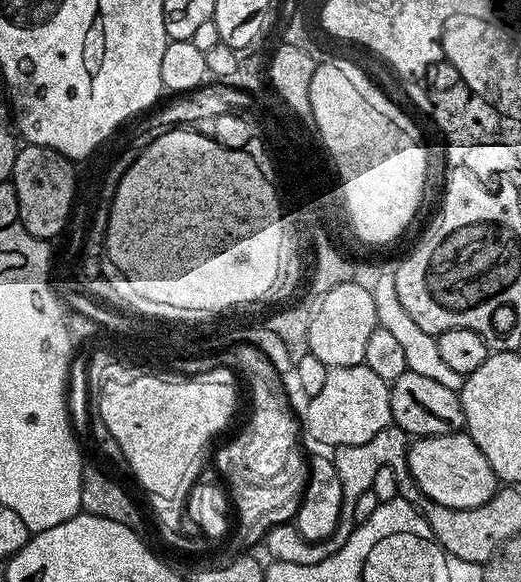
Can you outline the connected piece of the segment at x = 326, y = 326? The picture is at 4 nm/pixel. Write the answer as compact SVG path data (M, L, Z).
M360 280L340 283L337 287L327 290L320 298L317 307L312 310L309 333L309 352L328 367L351 367L364 362L367 355L367 339L371 339L371 331L379 328L377 321L378 298L374 297L373 290L368 284L360 285Z

